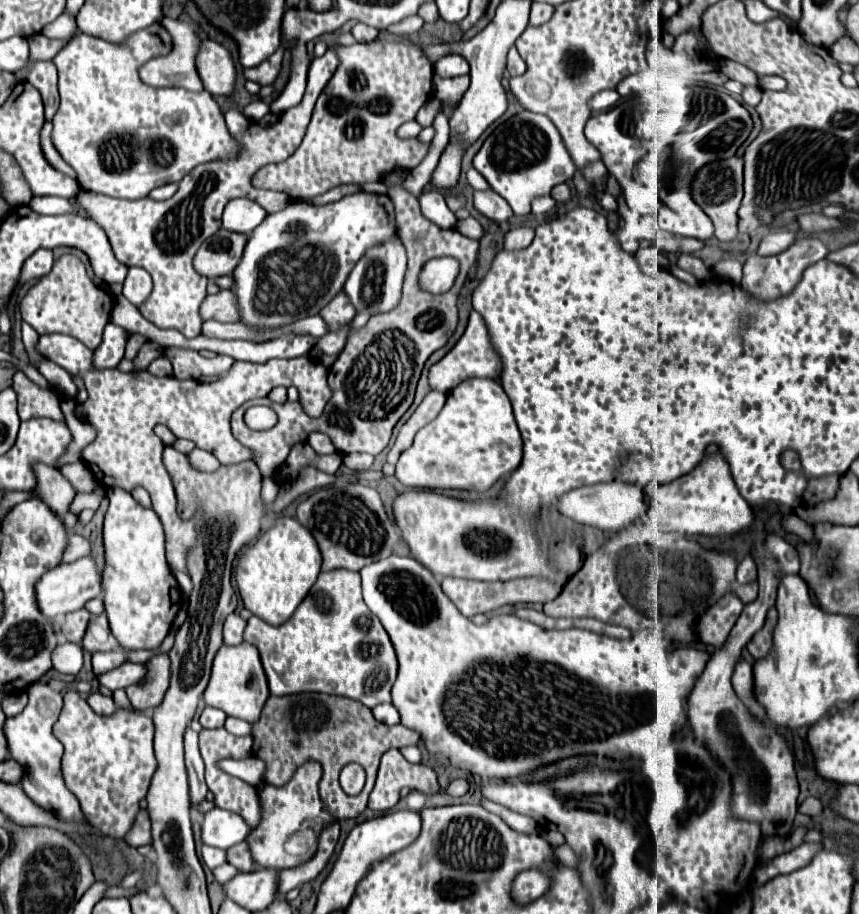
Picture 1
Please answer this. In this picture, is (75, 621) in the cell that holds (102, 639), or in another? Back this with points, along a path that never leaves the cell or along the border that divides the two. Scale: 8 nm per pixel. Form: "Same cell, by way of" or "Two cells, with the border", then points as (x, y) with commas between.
Two cells, with the border (81, 644), (82, 640), (84, 639), (86, 630), (88, 629), (88, 624), (90, 624), (90, 620), (92, 619), (93, 615)

